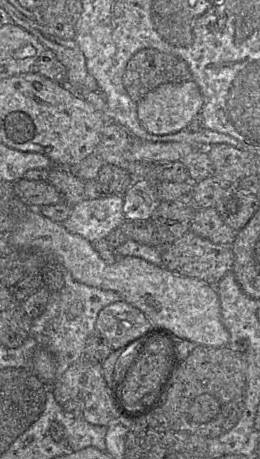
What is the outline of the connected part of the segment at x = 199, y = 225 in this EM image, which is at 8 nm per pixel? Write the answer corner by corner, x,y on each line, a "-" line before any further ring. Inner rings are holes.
215,208
196,209
190,231
214,243
230,246
237,232
223,221

